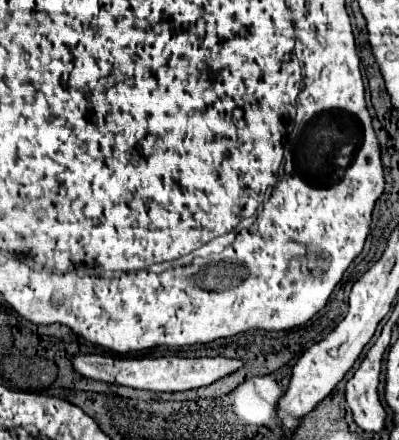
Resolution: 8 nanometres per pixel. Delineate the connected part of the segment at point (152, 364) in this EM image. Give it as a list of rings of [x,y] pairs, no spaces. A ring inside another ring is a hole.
[[[74,354],[70,360],[72,360],[72,368],[80,376],[112,382],[112,384],[122,384],[130,388],[140,388],[140,390],[156,390],[156,392],[176,392],[176,390],[208,386],[242,366],[242,360],[230,360],[224,356],[216,356],[216,358],[182,358],[182,356],[116,358],[116,356],[102,356],[102,354]]]

